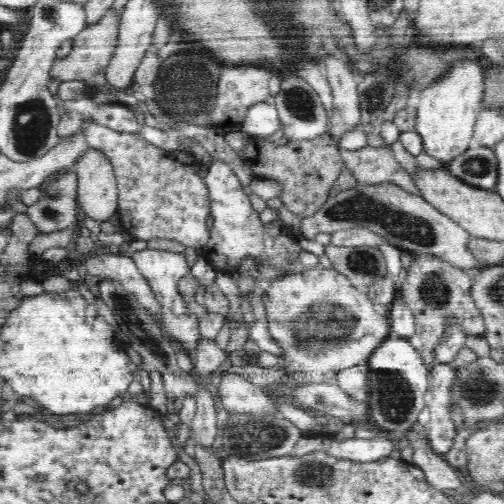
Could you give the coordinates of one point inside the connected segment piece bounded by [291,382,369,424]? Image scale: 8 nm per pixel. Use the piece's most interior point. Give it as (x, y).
(326, 398)

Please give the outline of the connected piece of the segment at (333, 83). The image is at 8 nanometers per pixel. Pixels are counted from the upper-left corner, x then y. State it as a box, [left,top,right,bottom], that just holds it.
[326,56,361,138]

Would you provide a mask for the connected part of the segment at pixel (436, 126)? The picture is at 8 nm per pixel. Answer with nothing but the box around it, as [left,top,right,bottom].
[415,60,484,165]

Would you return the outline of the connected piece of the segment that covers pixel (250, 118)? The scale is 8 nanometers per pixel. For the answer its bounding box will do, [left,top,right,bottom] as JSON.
[241,102,281,137]

